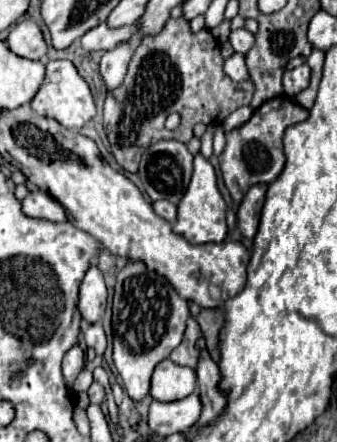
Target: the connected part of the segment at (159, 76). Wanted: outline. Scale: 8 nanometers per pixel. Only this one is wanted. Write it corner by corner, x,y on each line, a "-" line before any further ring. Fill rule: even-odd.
185,17
169,19
159,35
141,41
129,63
123,85
107,93
103,111
103,127
111,143
111,153
123,171
137,173
139,159
151,143
159,139
189,143
197,123
217,125
235,109
251,103
255,91
251,79
243,83
231,81
223,71
223,63
225,59
211,31
191,31
-
173,111
181,115
181,125
167,131
163,123

